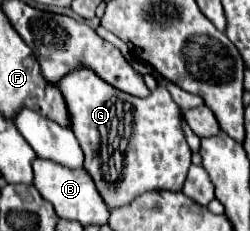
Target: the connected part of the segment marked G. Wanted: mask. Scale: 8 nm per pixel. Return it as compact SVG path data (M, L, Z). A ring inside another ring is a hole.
M78 67L70 71L70 75L64 75L60 81L62 95L66 99L66 105L70 107L70 121L72 131L84 151L84 169L92 175L102 199L110 209L116 209L118 205L130 203L134 197L148 189L170 189L180 191L182 183L186 179L188 167L190 167L190 147L182 135L180 129L180 107L172 101L166 87L158 85L154 93L150 93L146 99L128 95L124 91L116 91L110 87L104 79L98 79L90 67ZM116 157L122 159L122 169L116 175Z

